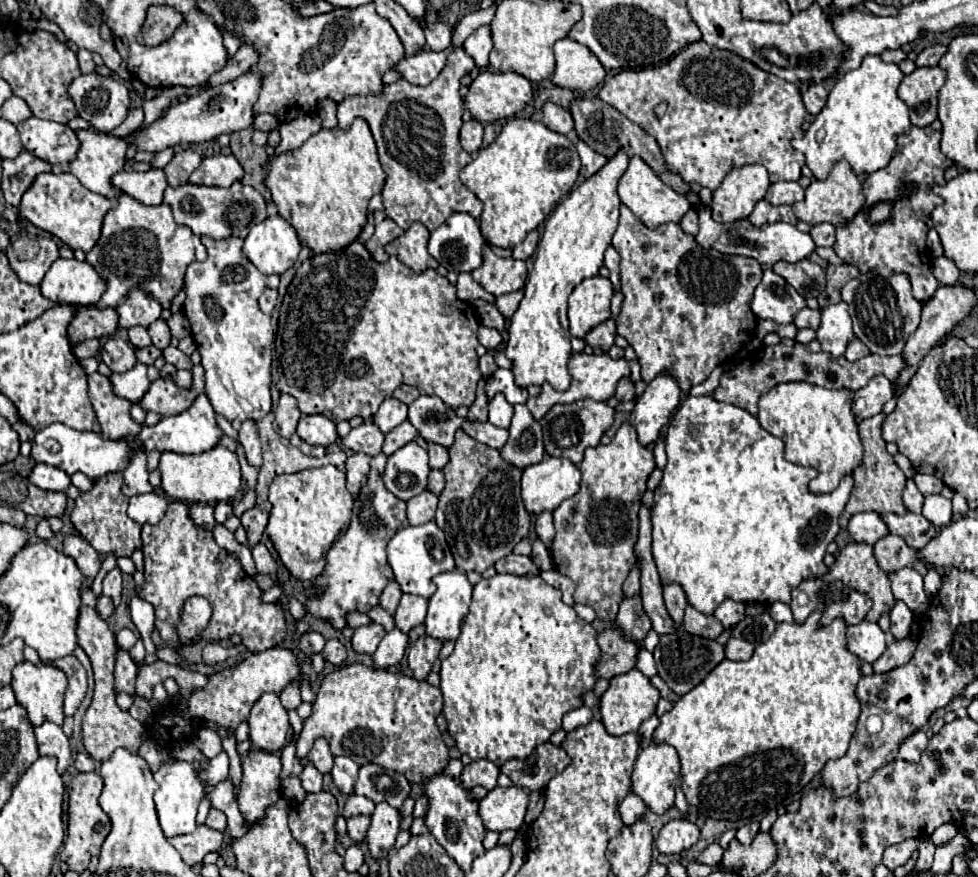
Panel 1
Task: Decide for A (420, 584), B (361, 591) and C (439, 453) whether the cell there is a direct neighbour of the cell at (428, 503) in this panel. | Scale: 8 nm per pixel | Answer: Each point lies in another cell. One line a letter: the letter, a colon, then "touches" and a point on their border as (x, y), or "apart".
A: touches (421, 523)
B: touches (406, 514)
C: apart

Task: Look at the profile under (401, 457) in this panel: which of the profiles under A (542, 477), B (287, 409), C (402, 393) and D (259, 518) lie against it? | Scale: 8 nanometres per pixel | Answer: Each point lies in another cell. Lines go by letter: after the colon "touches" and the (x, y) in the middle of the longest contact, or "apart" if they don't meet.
A: apart
B: apart
C: apart
D: apart

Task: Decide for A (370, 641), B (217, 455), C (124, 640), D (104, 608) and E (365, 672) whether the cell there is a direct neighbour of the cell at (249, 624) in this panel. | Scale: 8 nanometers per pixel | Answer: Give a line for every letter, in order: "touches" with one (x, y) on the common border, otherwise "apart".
A: apart
B: touches (180, 501)
C: apart
D: apart
E: apart

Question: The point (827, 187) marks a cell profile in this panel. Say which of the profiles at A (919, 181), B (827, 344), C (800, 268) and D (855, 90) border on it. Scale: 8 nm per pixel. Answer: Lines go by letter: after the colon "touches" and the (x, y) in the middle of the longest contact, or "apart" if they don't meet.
A: touches (858, 210)
B: apart
C: apart
D: touches (833, 165)

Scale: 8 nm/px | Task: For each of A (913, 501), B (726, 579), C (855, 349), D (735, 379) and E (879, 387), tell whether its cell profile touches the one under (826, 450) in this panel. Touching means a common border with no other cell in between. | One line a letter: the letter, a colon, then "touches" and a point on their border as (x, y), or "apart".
A: apart
B: touches (797, 463)
C: apart
D: touches (802, 381)
E: touches (852, 405)

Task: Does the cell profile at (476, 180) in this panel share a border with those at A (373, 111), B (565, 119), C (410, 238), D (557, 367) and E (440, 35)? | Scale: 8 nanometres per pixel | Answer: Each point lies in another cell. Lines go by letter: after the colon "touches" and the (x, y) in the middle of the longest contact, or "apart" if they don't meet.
A: touches (470, 189)
B: touches (553, 129)
C: apart
D: touches (554, 208)
E: apart

